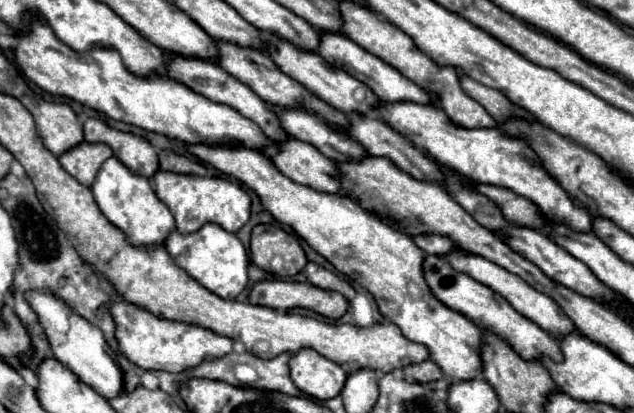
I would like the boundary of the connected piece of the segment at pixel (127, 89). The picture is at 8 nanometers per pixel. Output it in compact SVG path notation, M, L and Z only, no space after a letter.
M40 17L32 21L28 33L18 35L24 41L18 41L16 63L30 81L34 81L50 95L70 97L116 121L124 121L146 131L178 139L186 145L204 143L214 147L246 147L256 149L258 153L264 153L266 147L276 145L262 133L262 129L254 121L246 119L232 107L214 103L168 77L132 75L114 49L94 47L86 53L76 53L74 49L64 45Z

